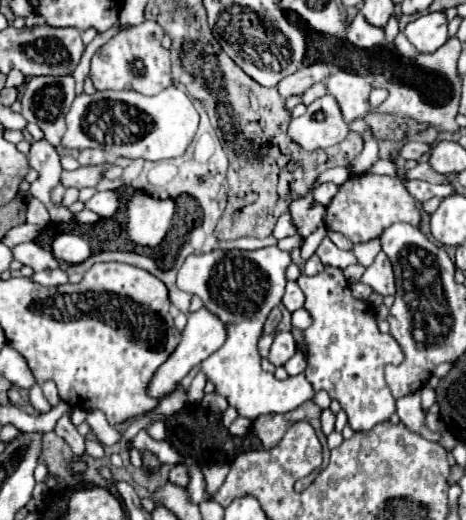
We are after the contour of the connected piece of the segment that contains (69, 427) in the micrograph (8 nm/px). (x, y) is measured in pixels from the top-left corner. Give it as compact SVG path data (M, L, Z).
M62 417L60 419L60 423L56 423L56 435L60 435L70 447L72 447L72 451L76 453L76 455L82 455L84 453L84 439L82 439L82 435L78 433L78 429L70 423L70 419L68 417Z

